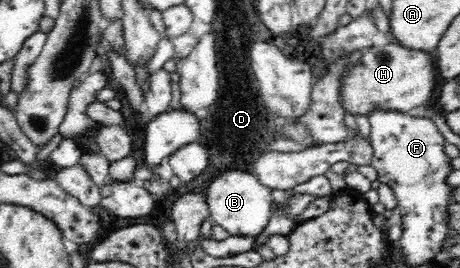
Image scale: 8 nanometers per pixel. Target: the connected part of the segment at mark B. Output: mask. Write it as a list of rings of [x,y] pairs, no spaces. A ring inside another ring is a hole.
[[[234,168],[222,172],[210,182],[205,192],[205,203],[211,220],[228,232],[228,235],[258,236],[270,220],[271,188],[262,184],[254,174]]]

